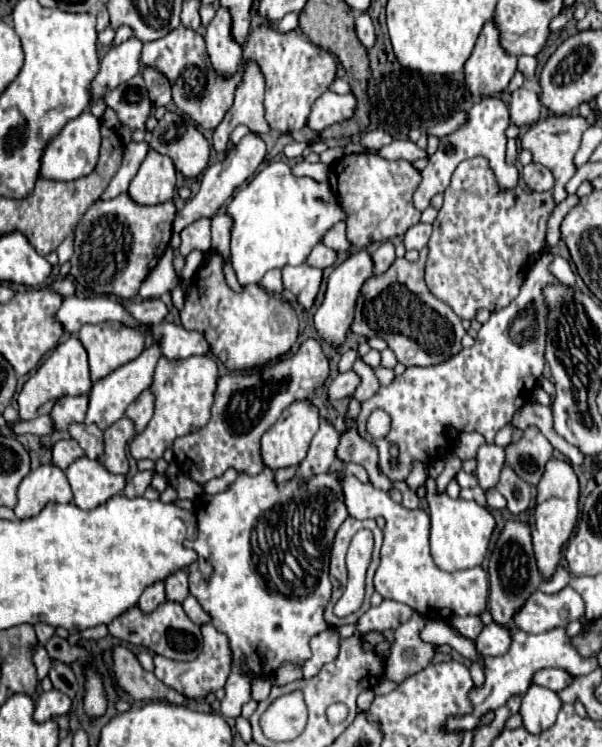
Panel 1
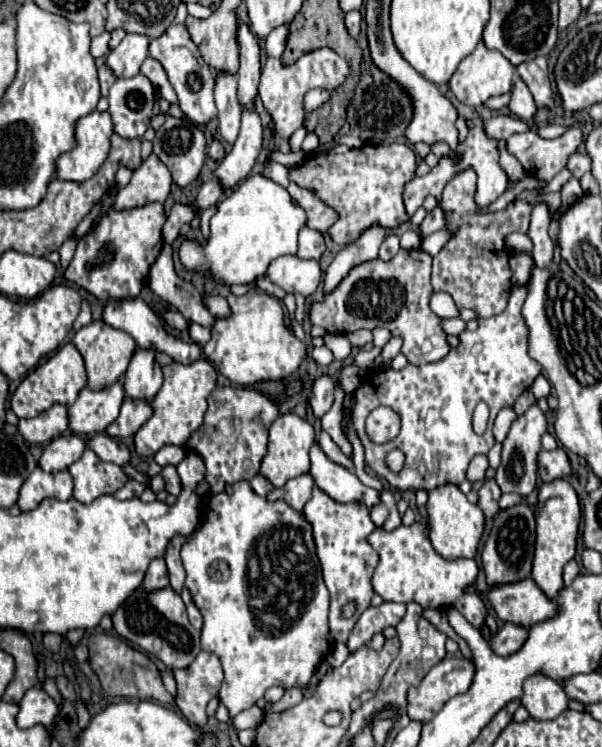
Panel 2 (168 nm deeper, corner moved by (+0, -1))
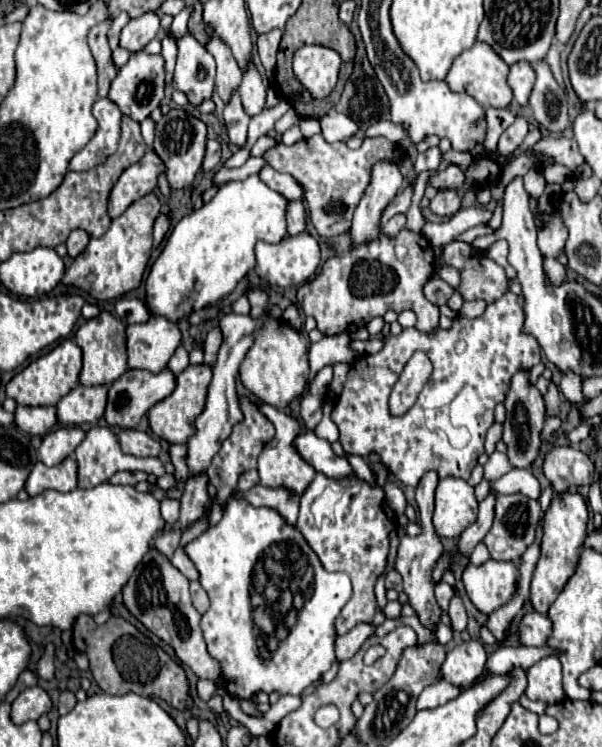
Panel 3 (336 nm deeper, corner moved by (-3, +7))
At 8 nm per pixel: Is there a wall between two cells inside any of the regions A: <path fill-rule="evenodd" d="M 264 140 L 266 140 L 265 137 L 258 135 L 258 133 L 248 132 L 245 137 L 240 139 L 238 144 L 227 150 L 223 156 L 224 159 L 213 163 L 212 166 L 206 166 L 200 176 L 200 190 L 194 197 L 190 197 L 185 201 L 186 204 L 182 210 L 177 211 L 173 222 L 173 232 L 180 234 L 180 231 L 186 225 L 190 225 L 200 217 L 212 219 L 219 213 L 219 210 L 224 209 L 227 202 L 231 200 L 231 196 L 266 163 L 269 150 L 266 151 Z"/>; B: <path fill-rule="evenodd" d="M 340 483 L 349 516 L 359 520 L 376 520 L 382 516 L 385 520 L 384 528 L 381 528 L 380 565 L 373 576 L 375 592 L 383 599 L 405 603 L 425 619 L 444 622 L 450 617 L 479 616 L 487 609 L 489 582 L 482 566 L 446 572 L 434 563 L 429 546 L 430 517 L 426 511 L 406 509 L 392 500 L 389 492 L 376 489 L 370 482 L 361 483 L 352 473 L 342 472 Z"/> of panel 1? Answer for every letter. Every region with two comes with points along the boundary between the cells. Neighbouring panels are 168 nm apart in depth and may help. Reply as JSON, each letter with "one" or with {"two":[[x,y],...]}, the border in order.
{"A":"one","B":"one"}

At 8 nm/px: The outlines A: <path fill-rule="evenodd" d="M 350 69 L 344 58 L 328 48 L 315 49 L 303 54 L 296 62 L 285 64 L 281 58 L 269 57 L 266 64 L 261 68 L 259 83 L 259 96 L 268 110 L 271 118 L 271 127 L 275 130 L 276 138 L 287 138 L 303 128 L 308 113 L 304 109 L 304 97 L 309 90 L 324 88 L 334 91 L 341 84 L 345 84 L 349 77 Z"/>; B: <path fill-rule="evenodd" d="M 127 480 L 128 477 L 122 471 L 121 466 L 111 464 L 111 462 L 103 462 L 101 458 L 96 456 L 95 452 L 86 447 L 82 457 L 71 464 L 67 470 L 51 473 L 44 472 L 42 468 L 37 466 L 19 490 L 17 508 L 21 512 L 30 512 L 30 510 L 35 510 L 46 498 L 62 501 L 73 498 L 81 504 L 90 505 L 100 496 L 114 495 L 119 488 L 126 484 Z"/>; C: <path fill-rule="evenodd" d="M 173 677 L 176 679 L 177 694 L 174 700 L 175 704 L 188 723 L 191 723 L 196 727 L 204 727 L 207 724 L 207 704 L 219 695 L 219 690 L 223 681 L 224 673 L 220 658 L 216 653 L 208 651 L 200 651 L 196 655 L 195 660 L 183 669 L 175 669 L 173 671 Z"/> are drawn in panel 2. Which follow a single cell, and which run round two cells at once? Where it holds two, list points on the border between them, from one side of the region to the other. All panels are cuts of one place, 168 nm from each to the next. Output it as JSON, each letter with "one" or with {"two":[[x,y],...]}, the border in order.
{"A":"one","B":{"two":[[67,468],[72,479],[73,497]]},"C":"one"}

